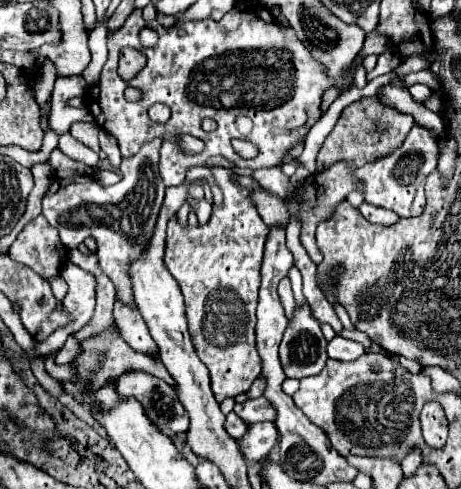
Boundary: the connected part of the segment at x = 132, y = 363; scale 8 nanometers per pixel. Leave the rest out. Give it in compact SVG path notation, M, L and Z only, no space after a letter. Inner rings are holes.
M114 325L114 331L102 331L102 335L96 335L94 339L84 339L80 343L80 353L78 357L72 359L72 365L78 369L78 379L74 379L74 383L62 383L64 393L72 395L82 407L88 407L90 411L94 411L94 391L98 391L98 387L104 387L106 383L116 383L118 375L126 373L126 371L146 371L158 379L164 379L166 383L170 383L174 387L174 379L170 377L170 373L166 371L164 363L160 361L158 355L142 355L140 351L134 351L120 335L118 335L118 327Z

